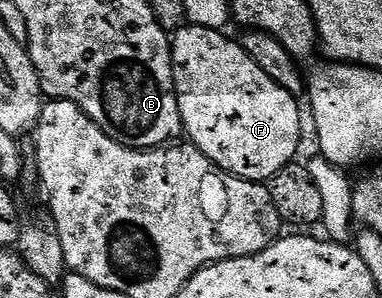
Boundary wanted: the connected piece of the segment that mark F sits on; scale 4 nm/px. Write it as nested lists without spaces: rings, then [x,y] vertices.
[[[190,26],[183,27],[178,33],[173,33],[172,51],[174,54],[174,88],[178,91],[182,127],[189,143],[196,145],[217,168],[222,169],[223,173],[239,176],[241,180],[253,182],[269,182],[275,179],[282,169],[297,157],[294,155],[298,152],[298,139],[302,136],[302,116],[298,113],[299,101],[292,94],[288,94],[288,90],[278,88],[276,82],[272,82],[268,78],[268,74],[264,74],[260,70],[260,66],[256,66],[252,62],[252,58],[248,58],[244,54],[242,47],[230,48],[229,42],[222,40],[223,33],[221,31],[195,30]]]

